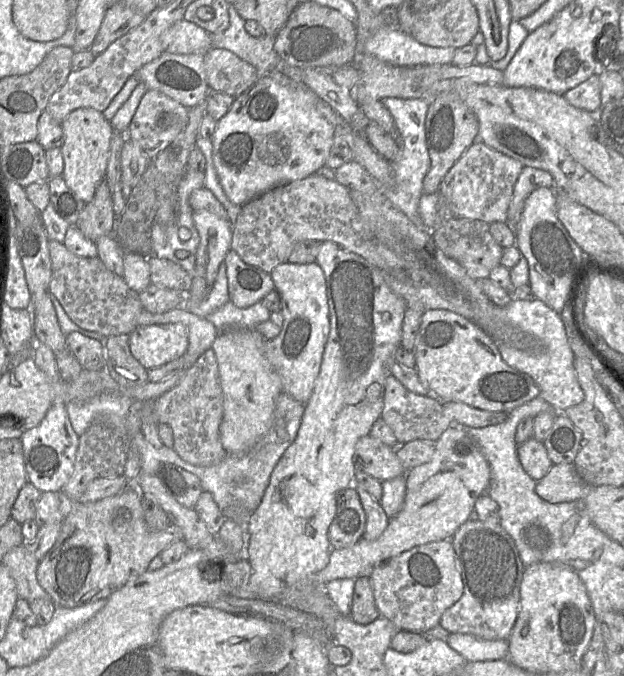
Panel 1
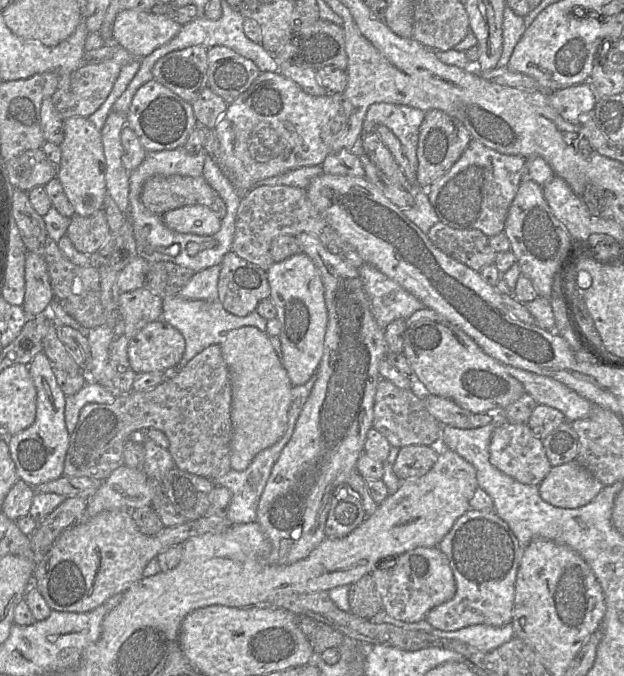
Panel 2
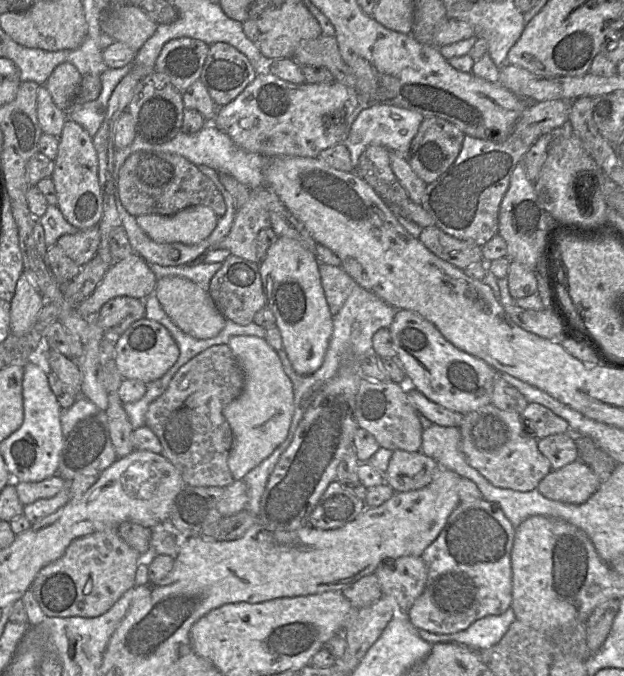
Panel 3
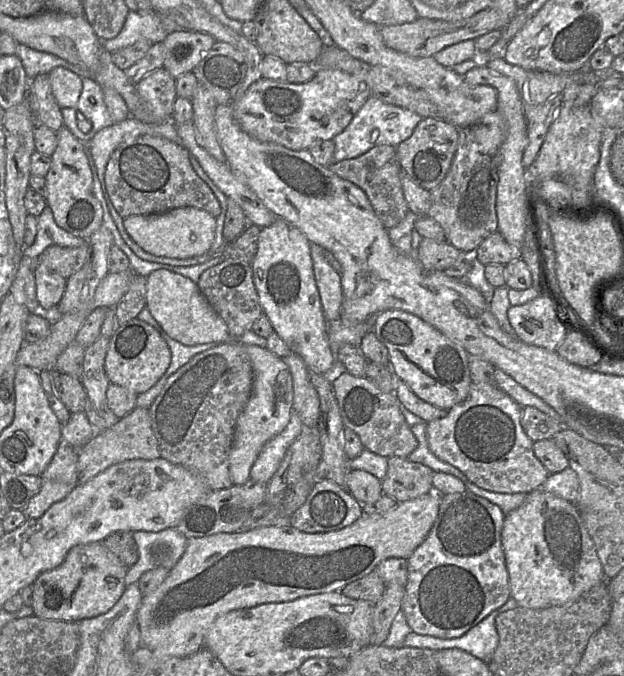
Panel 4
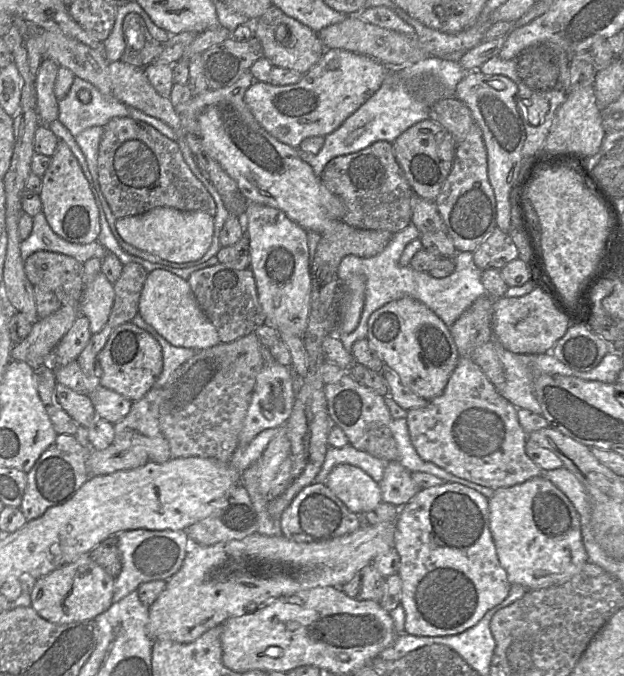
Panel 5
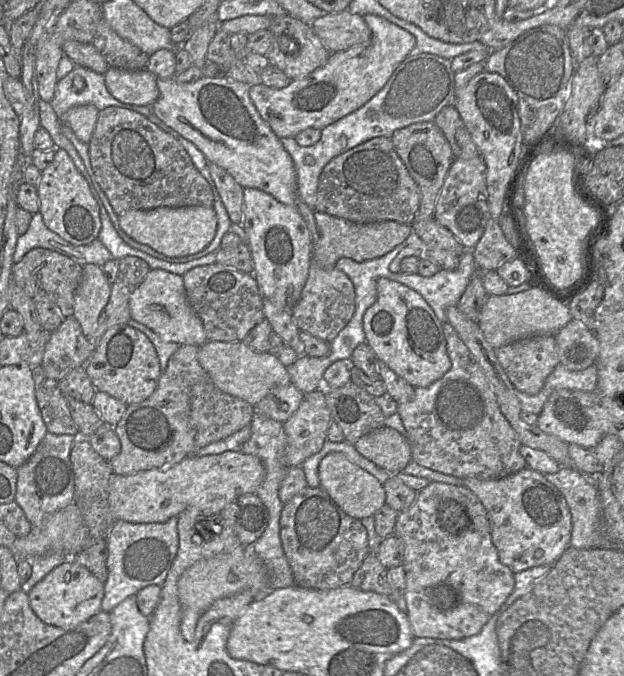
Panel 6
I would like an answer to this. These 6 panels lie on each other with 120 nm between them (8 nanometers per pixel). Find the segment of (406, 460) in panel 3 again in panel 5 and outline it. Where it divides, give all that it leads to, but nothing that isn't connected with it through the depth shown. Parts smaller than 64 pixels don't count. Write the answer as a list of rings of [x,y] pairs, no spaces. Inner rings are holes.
[[[399,461],[385,463],[382,480],[379,482],[382,502],[393,504],[397,508],[407,504],[419,491],[420,487],[413,481],[409,470]]]

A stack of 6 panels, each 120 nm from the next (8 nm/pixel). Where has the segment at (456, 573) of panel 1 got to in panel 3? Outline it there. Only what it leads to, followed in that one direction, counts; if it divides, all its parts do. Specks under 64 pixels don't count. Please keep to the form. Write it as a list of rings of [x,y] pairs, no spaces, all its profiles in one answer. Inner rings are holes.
[[[403,556],[383,562],[376,568],[373,575],[379,581],[383,596],[391,600],[397,610],[407,613],[424,591],[427,581],[427,567],[421,557]]]

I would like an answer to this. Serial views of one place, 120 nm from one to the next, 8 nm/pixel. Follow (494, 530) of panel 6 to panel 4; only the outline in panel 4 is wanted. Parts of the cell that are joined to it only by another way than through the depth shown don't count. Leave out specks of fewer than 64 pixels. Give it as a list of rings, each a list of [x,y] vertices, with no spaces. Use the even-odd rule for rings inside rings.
[[[542,489],[528,493],[522,505],[505,516],[501,543],[509,574],[510,597],[516,600],[518,606],[542,609],[565,605],[606,581],[594,542],[578,507]]]

